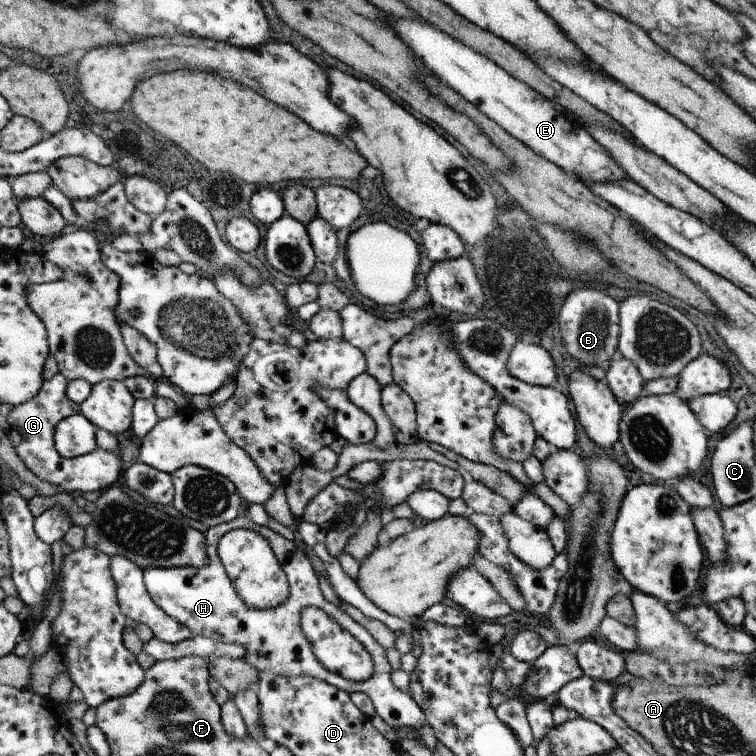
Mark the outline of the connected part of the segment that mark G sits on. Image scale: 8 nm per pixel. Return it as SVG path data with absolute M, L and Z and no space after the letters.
M56 373L48 379L48 382L44 382L43 388L31 401L13 406L7 416L7 422L10 424L7 433L11 438L10 442L16 449L16 454L38 478L46 480L48 484L52 484L56 488L62 488L67 493L102 491L104 488L110 488L118 483L120 471L122 471L119 450L112 452L112 450L102 450L102 448L96 447L91 453L84 456L67 459L58 454L54 446L56 425L63 418L80 413L81 409L76 402L72 402L68 398L68 384L70 382L64 378L63 374Z

